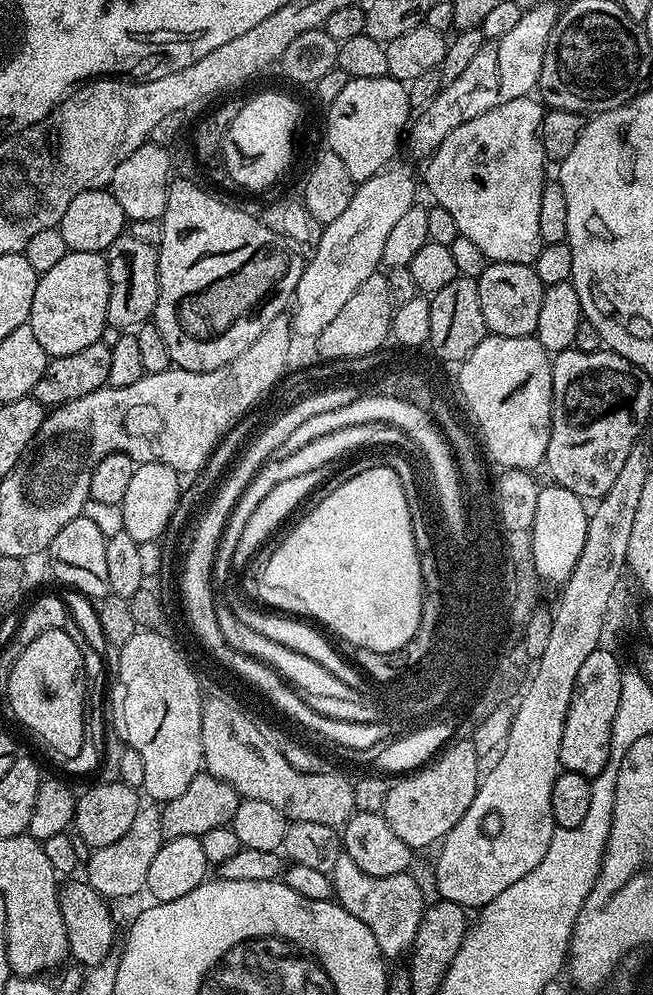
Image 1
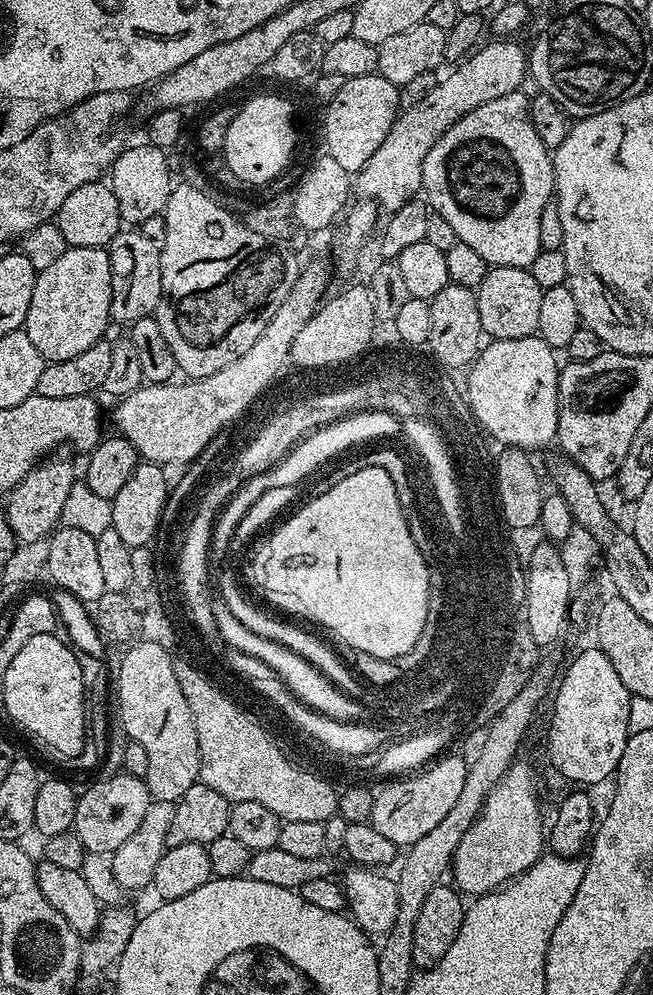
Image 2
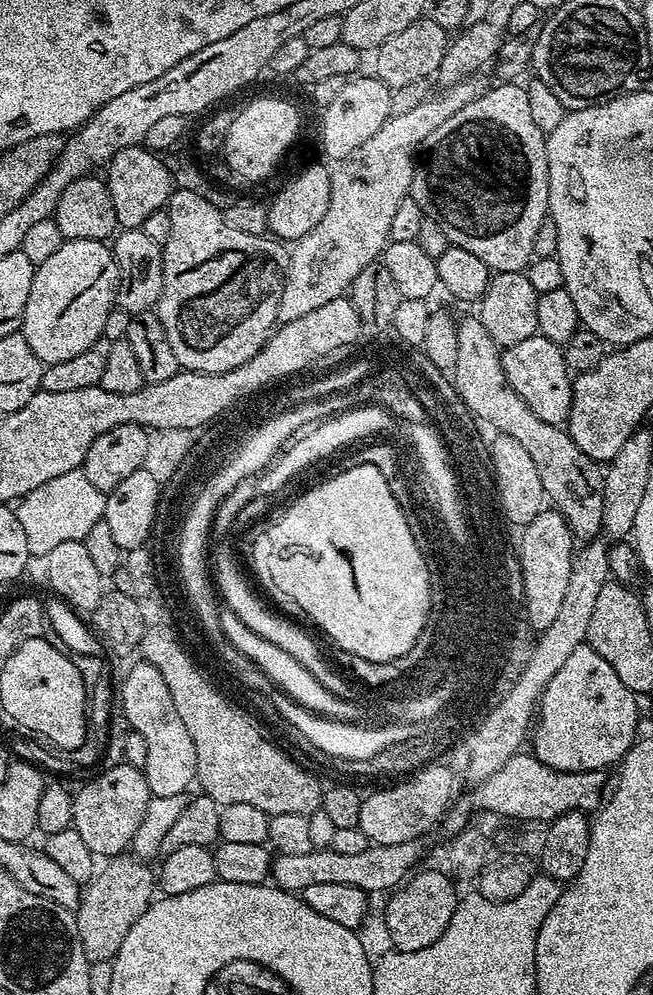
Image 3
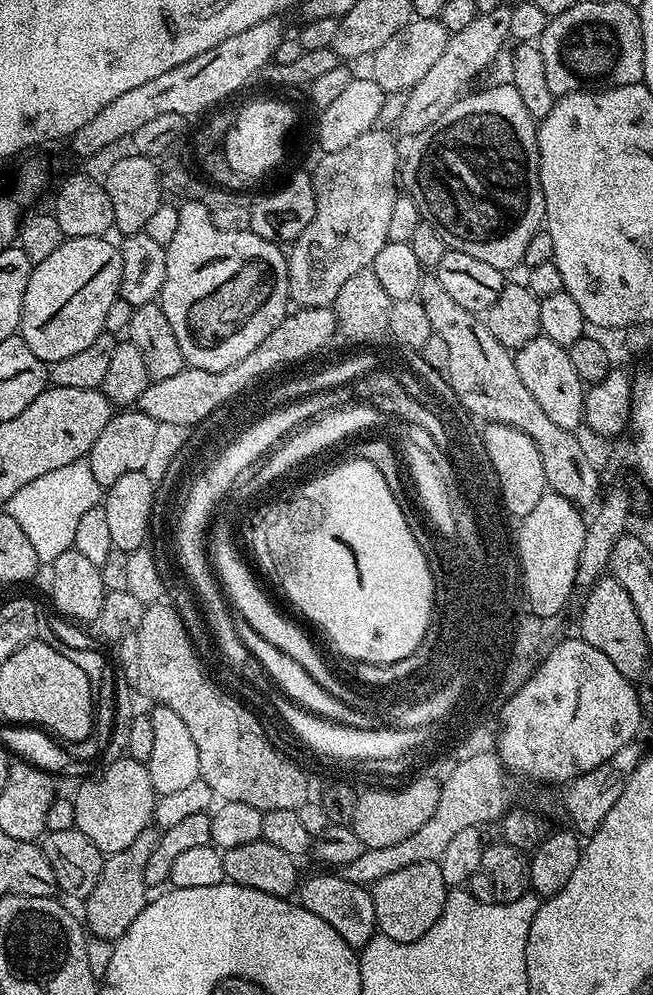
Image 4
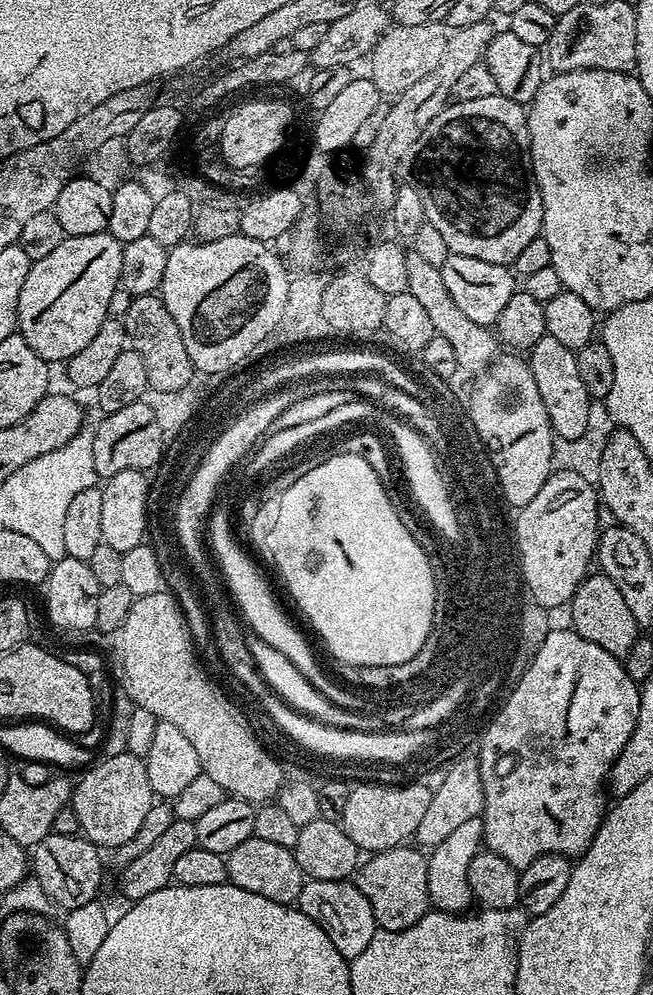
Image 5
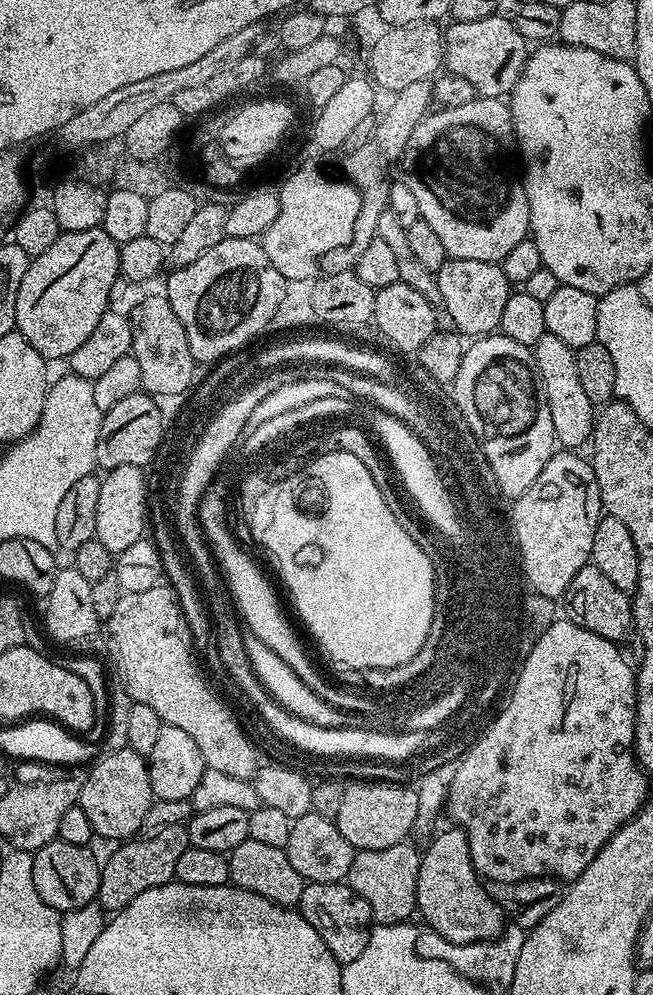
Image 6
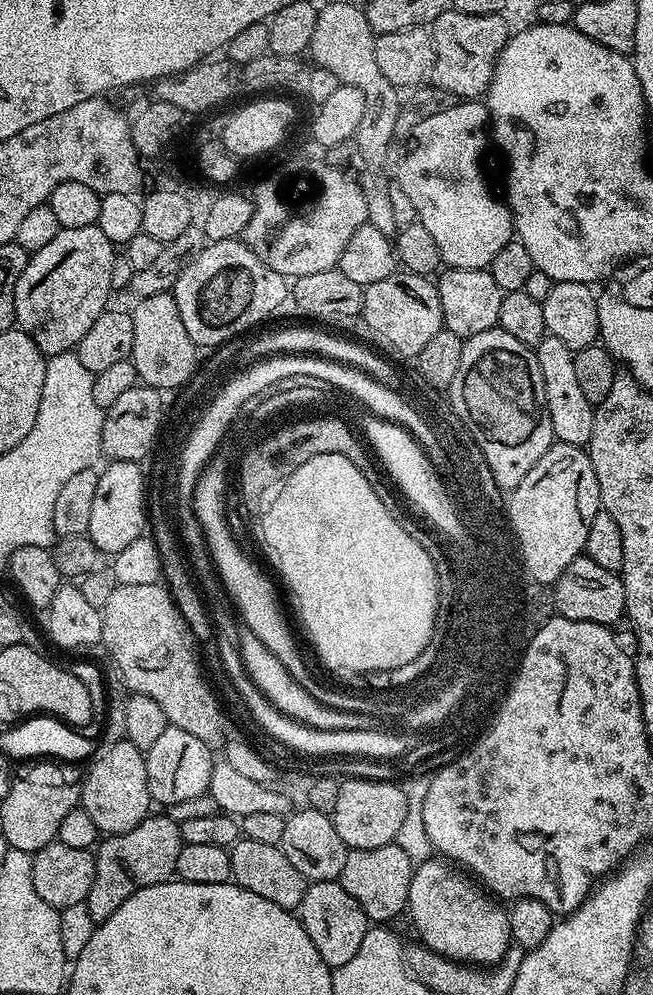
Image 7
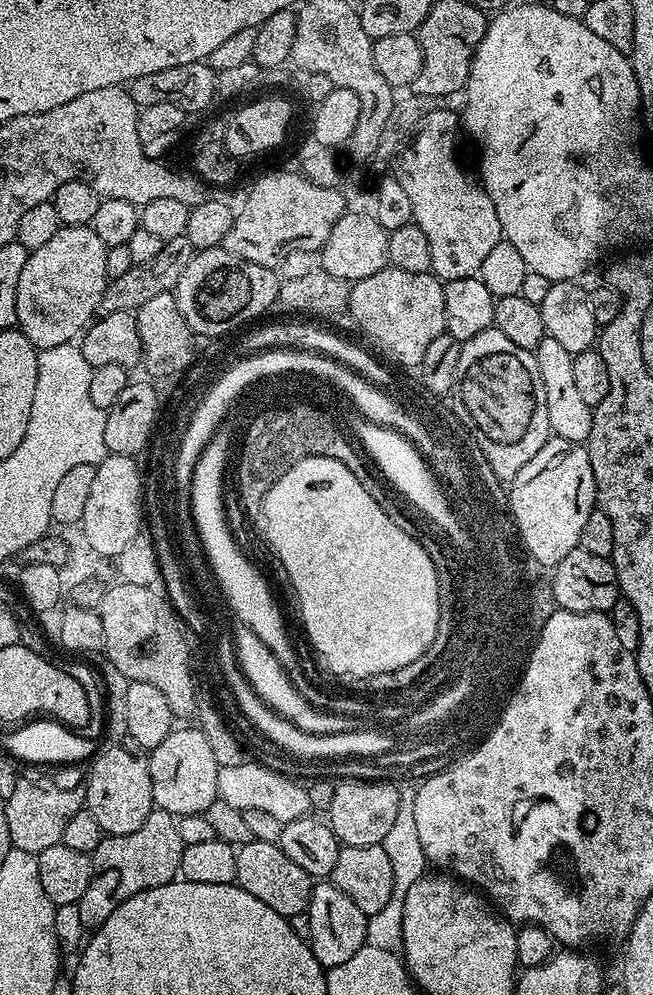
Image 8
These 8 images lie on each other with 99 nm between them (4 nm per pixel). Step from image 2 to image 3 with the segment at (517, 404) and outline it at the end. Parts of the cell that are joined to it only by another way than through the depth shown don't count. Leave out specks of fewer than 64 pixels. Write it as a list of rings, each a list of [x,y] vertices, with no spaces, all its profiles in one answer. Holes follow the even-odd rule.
[[[537,334],[526,338],[526,342],[518,342],[518,346],[503,349],[500,361],[509,386],[523,398],[530,410],[534,410],[534,414],[538,414],[538,418],[542,418],[542,422],[567,425],[568,415],[572,409],[574,376],[568,371],[561,345]]]

